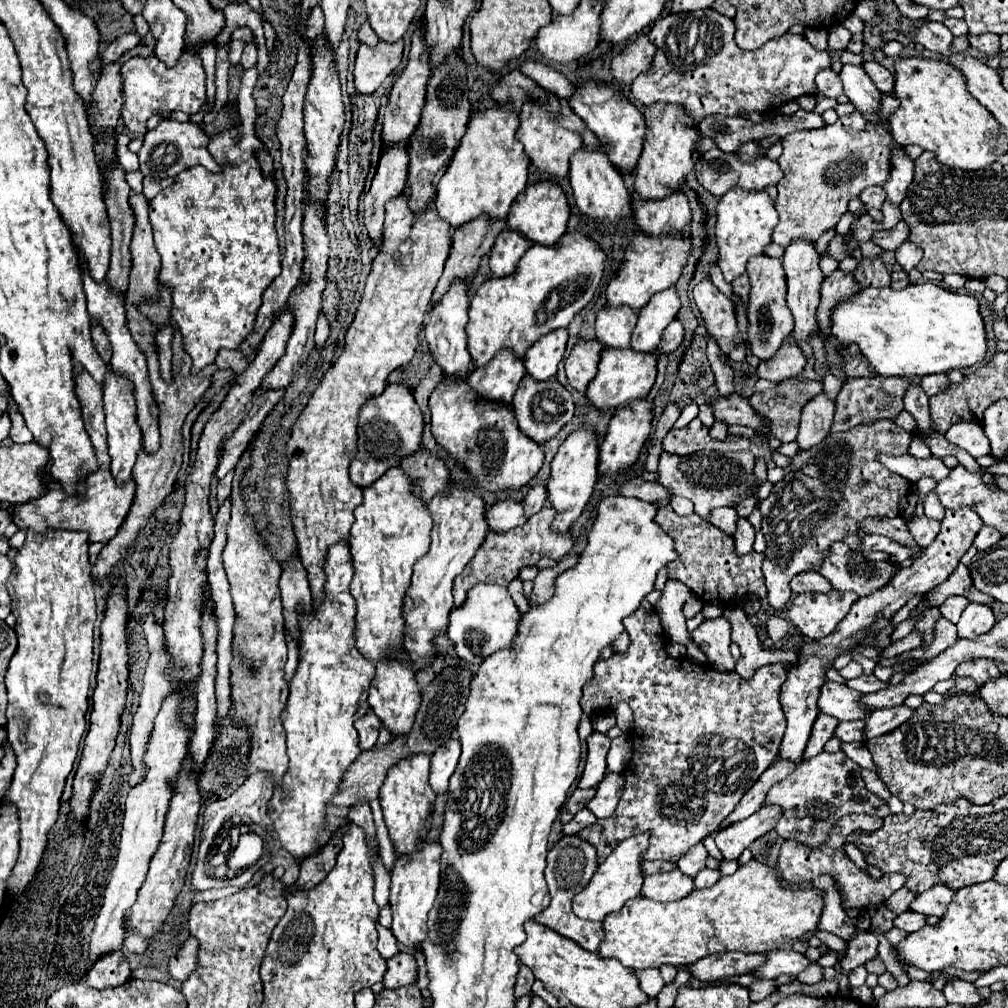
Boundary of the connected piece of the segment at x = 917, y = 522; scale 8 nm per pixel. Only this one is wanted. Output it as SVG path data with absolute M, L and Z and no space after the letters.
M921 516L921 518L915 518L909 522L909 530L911 530L913 538L917 540L917 544L927 548L935 540L935 536L939 534L939 522L929 520L927 516Z

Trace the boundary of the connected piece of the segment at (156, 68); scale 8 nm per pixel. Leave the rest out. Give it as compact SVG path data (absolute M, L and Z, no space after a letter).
M183 50L179 64L175 68L167 68L157 56L135 56L127 60L121 68L123 74L123 96L125 104L121 108L121 118L125 126L139 136L147 134L147 120L157 112L181 110L185 114L195 114L205 104L205 70L201 66L201 58L189 50Z

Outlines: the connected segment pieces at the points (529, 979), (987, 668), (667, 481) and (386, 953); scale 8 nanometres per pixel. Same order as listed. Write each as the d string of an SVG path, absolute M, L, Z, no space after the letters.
M521 964L521 970L519 970L519 974L517 974L517 984L515 984L515 996L521 998L521 996L525 996L525 994L531 994L533 982L535 982L533 972L531 972L525 964Z
M969 660L959 664L959 668L955 670L955 678L971 678L975 680L975 684L979 684L979 688L989 680L997 680L999 676L1001 672L993 660Z
M703 450L689 456L675 456L663 452L659 458L659 482L673 490L675 496L689 498L695 504L695 514L709 518L711 510L719 506L737 506L755 492L755 456L751 450L743 452L715 452Z
M377 924L377 932L379 932L379 946L377 946L379 954L381 954L385 960L389 960L391 956L399 954L399 948L397 948L397 940L395 940L393 932L391 932L389 928L381 926L381 924Z

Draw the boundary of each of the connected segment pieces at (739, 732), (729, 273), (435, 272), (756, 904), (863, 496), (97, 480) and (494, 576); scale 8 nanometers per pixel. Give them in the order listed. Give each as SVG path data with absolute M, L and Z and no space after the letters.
M647 600L625 618L625 630L631 636L629 648L623 654L613 654L595 664L593 682L583 690L583 710L587 716L595 716L599 710L613 710L619 702L627 702L635 716L635 730L629 734L633 758L623 772L625 788L617 810L609 818L583 828L579 836L589 840L603 860L621 840L639 832L651 832L643 860L667 860L675 864L691 846L719 830L721 822L737 808L743 794L771 762L779 758L779 742L787 726L779 702L779 688L787 672L783 664L767 664L761 666L751 680L743 680L737 672L719 672L709 664L701 666L687 658L671 658L667 654L667 638L659 614Z
M741 188L729 190L717 204L715 240L719 246L719 268L727 282L733 282L745 272L745 264L751 256L763 254L773 242L773 228L777 226L777 210L767 192L745 192Z
M399 196L385 206L385 228L383 228L383 246L379 248L377 258L373 260L373 268L367 276L365 292L361 304L357 308L355 320L351 322L345 338L343 354L335 360L335 364L325 372L323 382L317 386L313 396L309 398L305 410L301 412L297 424L293 426L291 440L287 442L287 458L289 458L289 476L287 490L291 494L291 520L295 526L299 560L307 570L307 578L313 592L313 606L317 608L323 600L323 586L327 576L323 572L323 564L327 558L327 548L337 542L349 544L349 530L353 524L353 508L363 502L363 490L355 486L349 478L349 462L357 452L357 420L359 410L373 396L383 394L387 386L387 378L391 372L407 364L417 348L417 334L421 324L431 310L431 296L441 278L445 260L449 256L451 236L449 224L443 222L435 210L435 204L427 208L427 212L413 214L407 208L407 198Z
M751 860L745 866L739 866L733 876L723 876L715 886L695 890L679 902L653 902L649 898L637 896L629 900L621 912L607 914L603 920L605 938L599 944L599 956L617 958L623 966L643 970L643 968L659 968L661 964L685 966L693 964L709 954L719 952L769 952L781 948L787 940L799 938L809 930L815 930L819 924L823 908L823 896L817 888L805 890L789 890L779 886L779 880L769 866Z
M877 420L873 424L861 424L855 426L843 434L829 434L823 444L817 444L815 448L809 448L807 452L799 452L791 464L785 470L783 480L779 480L769 498L765 498L759 504L759 510L763 514L763 536L767 540L765 560L763 560L763 574L765 574L765 586L769 590L769 604L775 610L781 610L792 596L789 582L799 572L809 572L819 568L819 560L827 554L827 548L835 544L835 540L843 542L847 534L861 534L861 522L865 518L895 518L901 514L899 500L909 496L913 490L913 484L909 480L899 478L897 474L891 474L891 470L883 468L879 464L881 454L901 456L909 454L909 444L913 440L913 434L905 432L895 424L895 420Z
M107 468L97 470L87 478L87 498L79 496L67 496L61 486L53 486L43 498L25 502L25 504L9 504L9 510L13 512L11 518L21 530L33 530L39 534L47 534L47 530L77 530L77 532L87 532L89 542L101 542L107 544L123 524L131 502L135 494L135 484L129 480L123 488L115 486L115 480Z
M541 508L535 516L527 520L525 526L513 528L507 534L487 534L483 546L477 550L477 554L471 558L463 574L459 574L453 582L453 598L455 598L455 608L463 606L463 600L467 598L467 592L475 584L499 584L499 586L509 586L525 566L535 566L541 558L563 558L569 554L573 548L573 540L569 534L553 534L549 530L549 524L553 520L555 512L551 508Z

